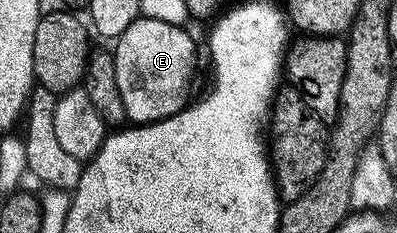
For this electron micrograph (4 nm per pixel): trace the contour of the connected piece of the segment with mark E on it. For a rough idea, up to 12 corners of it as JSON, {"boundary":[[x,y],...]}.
{"boundary":[[141,16],[112,49],[126,117],[186,107],[197,48],[180,24]]}

